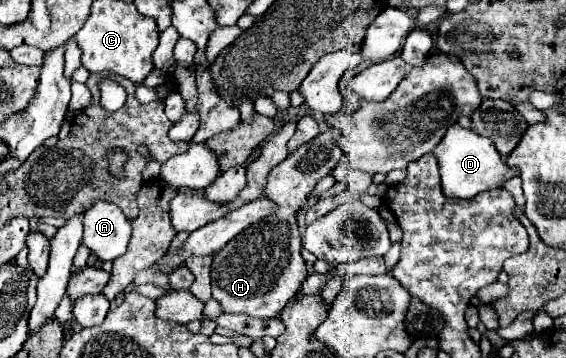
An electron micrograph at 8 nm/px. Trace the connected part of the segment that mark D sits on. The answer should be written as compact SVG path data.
M452 124L446 132L446 136L436 146L434 154L440 162L440 174L442 174L442 190L450 198L470 200L476 194L492 188L504 186L506 180L516 176L516 168L510 168L504 158L494 148L494 142L486 136L480 136L472 130L462 128L460 124Z

